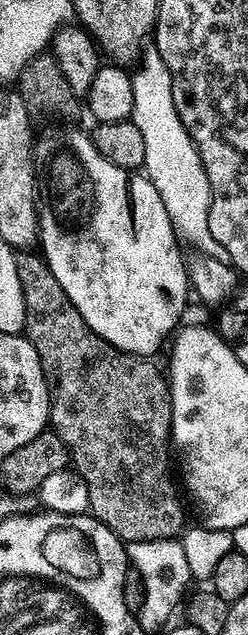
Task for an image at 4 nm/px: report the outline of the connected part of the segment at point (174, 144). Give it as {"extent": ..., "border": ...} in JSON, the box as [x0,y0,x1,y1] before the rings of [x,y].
{"extent":[131,45,226,259],"border":[[[149,45],[145,52],[142,50],[141,64],[138,65],[137,71],[132,72],[133,92],[136,101],[133,102],[133,114],[131,116],[133,123],[139,125],[139,134],[143,137],[143,142],[147,148],[147,157],[145,158],[144,174],[155,185],[159,197],[163,197],[163,205],[169,214],[169,220],[172,221],[174,228],[182,236],[197,241],[206,254],[216,259],[225,259],[226,253],[223,245],[211,237],[209,228],[209,206],[213,200],[213,190],[207,181],[207,173],[203,169],[203,161],[199,161],[197,146],[191,141],[187,129],[183,129],[183,121],[179,121],[179,113],[175,113],[175,97],[171,89],[171,73],[167,65],[163,65],[163,57],[159,57],[156,46]]]}

